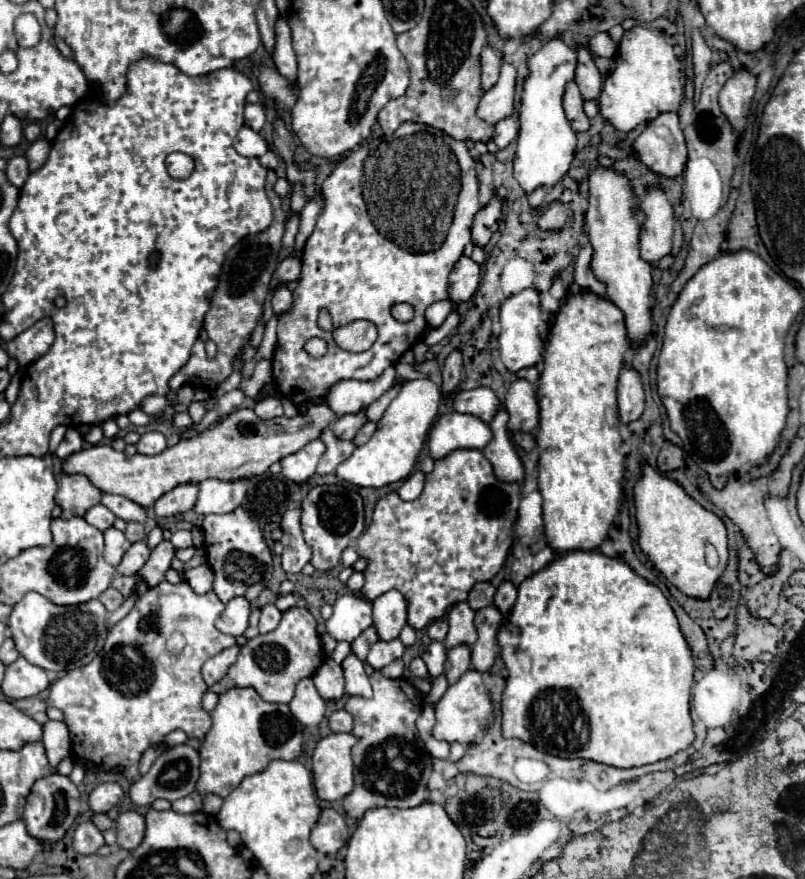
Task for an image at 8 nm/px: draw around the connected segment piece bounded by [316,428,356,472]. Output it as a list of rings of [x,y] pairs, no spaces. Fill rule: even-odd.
[[[328,428],[322,432],[320,440],[326,444],[326,452],[324,452],[324,456],[316,468],[318,472],[334,472],[334,468],[342,460],[346,460],[352,454],[352,450],[356,448],[350,440],[336,438],[336,434],[332,434],[332,430],[328,430]]]

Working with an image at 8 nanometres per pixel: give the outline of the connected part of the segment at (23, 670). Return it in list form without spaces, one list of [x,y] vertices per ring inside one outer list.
[[[18,658],[10,666],[6,666],[6,676],[2,682],[2,692],[10,700],[30,698],[40,694],[50,686],[46,670],[30,664],[26,658]]]

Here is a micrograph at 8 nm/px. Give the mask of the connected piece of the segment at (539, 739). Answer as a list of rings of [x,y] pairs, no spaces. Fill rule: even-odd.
[[[570,550],[560,554],[552,564],[534,572],[518,586],[518,600],[502,620],[498,630],[498,644],[502,648],[502,660],[508,670],[506,688],[502,692],[502,734],[504,738],[518,738],[522,742],[532,744],[540,752],[560,756],[560,758],[584,758],[602,764],[610,764],[616,768],[632,768],[652,764],[672,754],[688,748],[694,740],[692,732],[692,718],[690,718],[690,688],[692,688],[692,674],[694,674],[694,660],[690,648],[680,632],[678,620],[674,616],[672,606],[668,604],[666,596],[660,592],[658,586],[640,578],[628,564],[622,560],[608,558],[600,552],[584,552],[584,550]]]

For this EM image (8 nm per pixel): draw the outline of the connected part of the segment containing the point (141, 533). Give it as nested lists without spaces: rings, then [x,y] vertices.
[[[126,522],[126,530],[124,530],[126,538],[130,542],[138,542],[138,540],[146,540],[146,530],[140,522]]]

